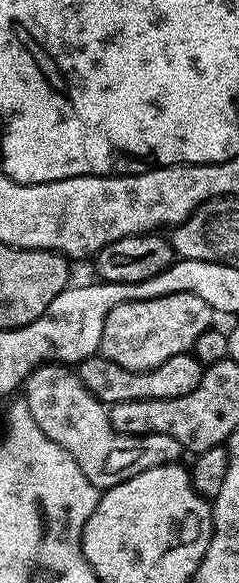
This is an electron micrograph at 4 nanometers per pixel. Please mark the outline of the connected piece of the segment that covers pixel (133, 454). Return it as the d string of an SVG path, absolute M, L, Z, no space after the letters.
M46 363L40 365L30 373L29 378L23 383L23 400L27 407L31 407L31 415L35 418L35 423L39 423L39 428L43 430L43 435L63 447L75 463L79 463L79 471L87 475L87 479L99 491L104 491L139 475L143 471L151 471L151 467L160 465L176 465L182 460L183 450L179 439L171 439L171 435L123 435L115 431L109 422L109 411L107 406L95 399L87 387L79 379L79 375L70 366L60 363Z

